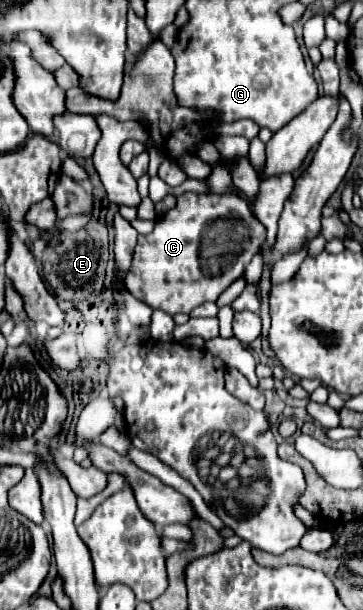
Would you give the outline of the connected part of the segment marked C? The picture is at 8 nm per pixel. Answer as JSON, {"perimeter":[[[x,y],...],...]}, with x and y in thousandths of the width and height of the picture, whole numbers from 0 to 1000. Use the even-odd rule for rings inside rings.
{"perimeter":[[[504,318],[488,325],[482,341],[427,361],[427,374],[405,387],[383,387],[372,416],[344,456],[355,479],[416,505],[444,505],[455,511],[521,515],[554,495],[592,495],[609,479],[653,459],[675,436],[691,430],[697,416],[730,400],[730,370],[691,351],[680,331],[642,318],[587,321],[587,318]]]}

